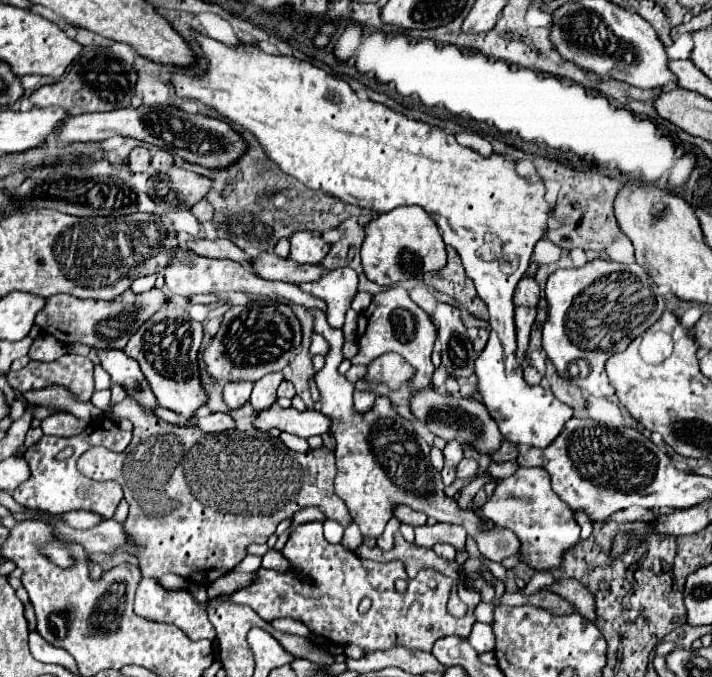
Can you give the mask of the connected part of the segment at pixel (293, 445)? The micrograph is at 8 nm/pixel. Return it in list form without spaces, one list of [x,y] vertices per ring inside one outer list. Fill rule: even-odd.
[[[281,433],[281,441],[283,441],[291,451],[297,451],[297,453],[307,453],[307,451],[309,451],[307,439],[299,439],[299,437],[295,437],[295,435]]]

